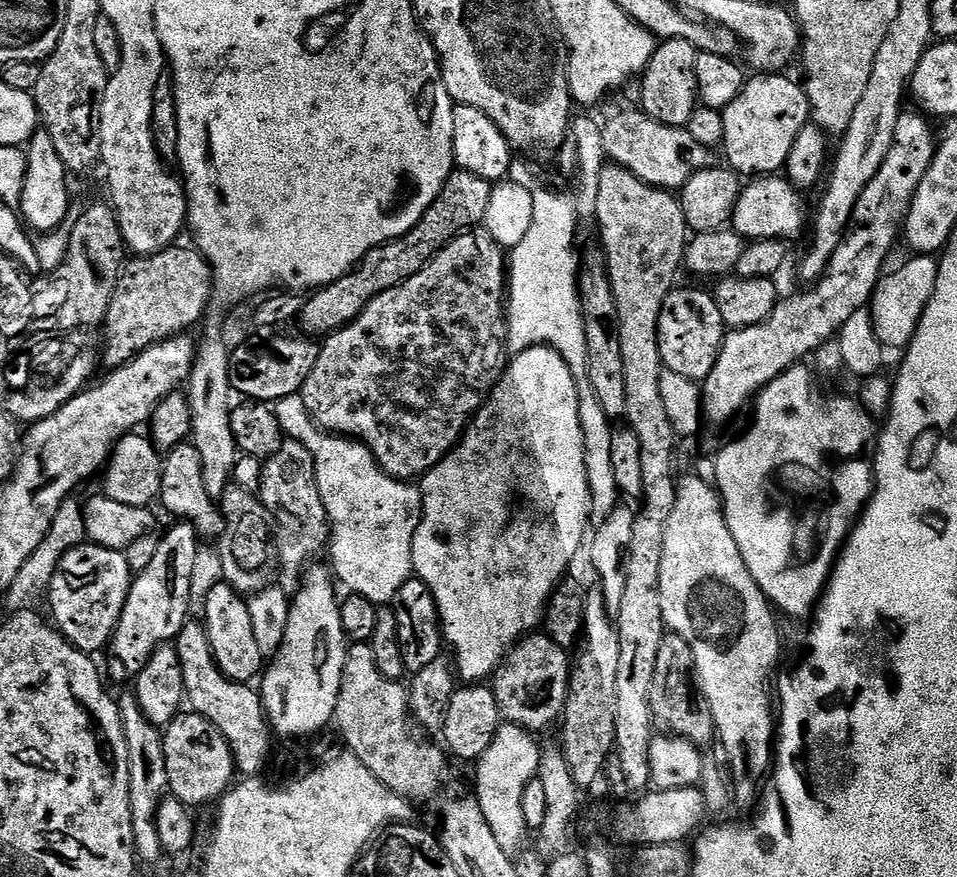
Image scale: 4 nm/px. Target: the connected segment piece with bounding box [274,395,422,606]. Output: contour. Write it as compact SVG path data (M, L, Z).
M299 395L277 400L274 405L278 426L289 440L297 440L310 450L314 458L318 494L322 494L322 506L326 506L328 527L330 529L330 567L335 579L344 584L353 596L361 596L377 606L391 605L392 600L402 590L408 580L413 579L412 547L414 534L420 525L422 497L415 483L395 480L380 469L372 450L358 440L329 434L313 420Z

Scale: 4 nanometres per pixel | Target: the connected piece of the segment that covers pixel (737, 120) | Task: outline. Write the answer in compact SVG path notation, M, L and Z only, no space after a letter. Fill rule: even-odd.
M788 74L749 75L738 98L722 111L722 153L727 167L744 178L779 173L787 165L794 138L810 123L808 95Z

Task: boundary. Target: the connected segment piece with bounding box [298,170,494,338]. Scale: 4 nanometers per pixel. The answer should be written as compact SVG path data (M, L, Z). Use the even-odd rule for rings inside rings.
M461 170L453 171L444 183L444 189L438 194L438 198L434 198L414 230L383 244L381 248L372 248L341 280L313 291L305 299L304 309L298 317L298 323L309 332L305 333L312 338L327 338L347 324L352 324L360 317L365 306L378 298L378 294L414 278L414 274L424 269L432 261L432 257L443 250L454 237L479 229L487 217L493 187L493 181Z

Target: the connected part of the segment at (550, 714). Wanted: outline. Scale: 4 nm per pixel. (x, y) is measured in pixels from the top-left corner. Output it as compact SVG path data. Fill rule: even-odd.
M529 634L504 657L490 680L501 717L507 723L540 734L543 728L559 721L564 714L568 683L572 677L569 653L546 634Z

